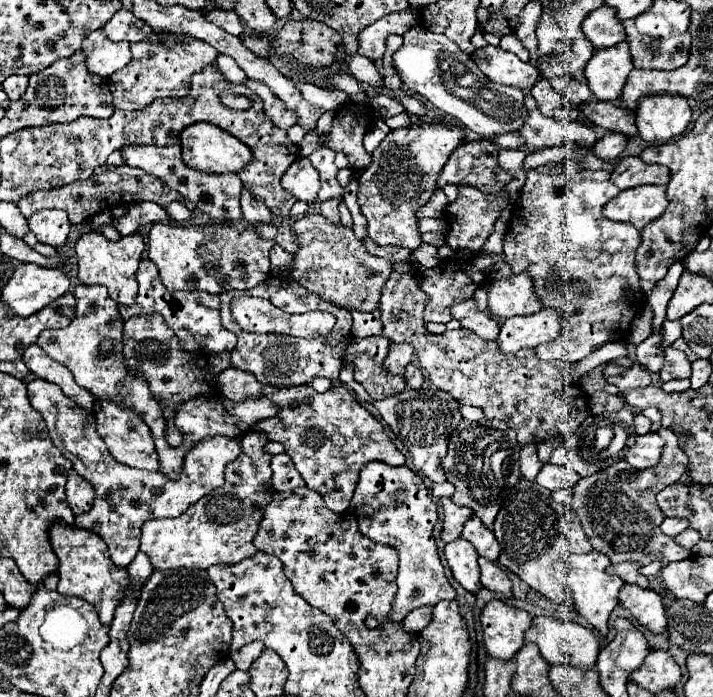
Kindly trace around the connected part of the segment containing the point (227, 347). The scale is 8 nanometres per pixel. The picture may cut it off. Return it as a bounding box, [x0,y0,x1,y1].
[120,260,236,358]

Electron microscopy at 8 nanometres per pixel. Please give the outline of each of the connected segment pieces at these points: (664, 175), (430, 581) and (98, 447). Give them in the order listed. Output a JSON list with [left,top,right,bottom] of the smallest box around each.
[[612,156,670,190],[348,462,456,622],[28,380,242,566]]

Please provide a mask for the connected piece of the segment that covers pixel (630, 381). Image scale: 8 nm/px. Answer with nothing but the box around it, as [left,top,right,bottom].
[608,364,652,392]

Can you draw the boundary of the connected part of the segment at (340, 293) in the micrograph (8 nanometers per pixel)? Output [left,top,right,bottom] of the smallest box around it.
[270,214,392,312]

